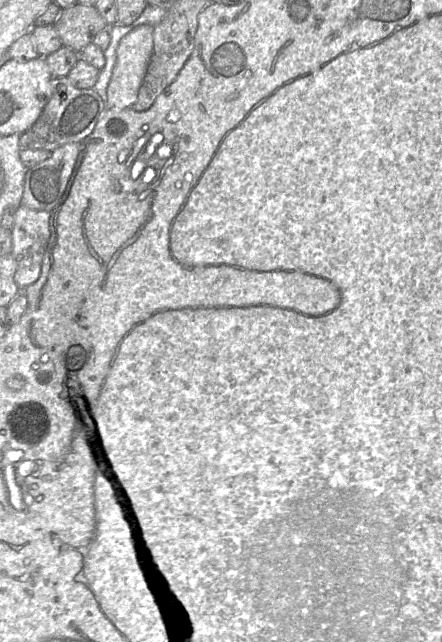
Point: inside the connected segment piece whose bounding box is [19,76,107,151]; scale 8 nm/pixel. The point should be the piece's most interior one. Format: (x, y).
(70, 115)

